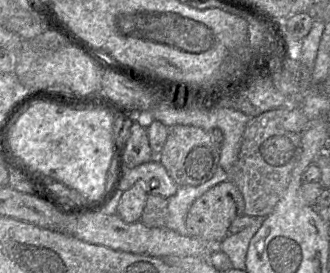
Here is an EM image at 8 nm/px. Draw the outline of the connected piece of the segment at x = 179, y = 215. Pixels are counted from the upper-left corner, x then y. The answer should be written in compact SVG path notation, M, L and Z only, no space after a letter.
M219 166L213 177L207 182L198 186L179 186L177 192L168 198L166 227L180 235L189 235L186 229L186 217L191 205L205 192L227 180L228 174Z

